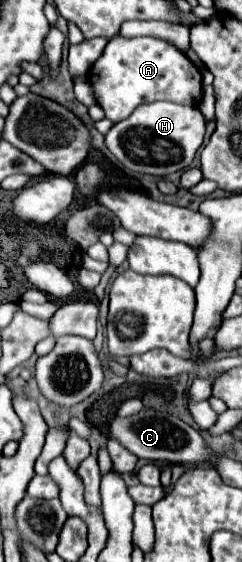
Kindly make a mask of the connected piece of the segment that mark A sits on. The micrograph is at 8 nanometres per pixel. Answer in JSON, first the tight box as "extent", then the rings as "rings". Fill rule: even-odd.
{"extent":[88,37,202,123],"rings":[[[114,37],[92,65],[88,79],[94,87],[96,103],[112,123],[126,119],[142,103],[164,99],[198,107],[202,101],[202,75],[198,67],[182,51],[172,47],[172,43],[156,37]]]}

